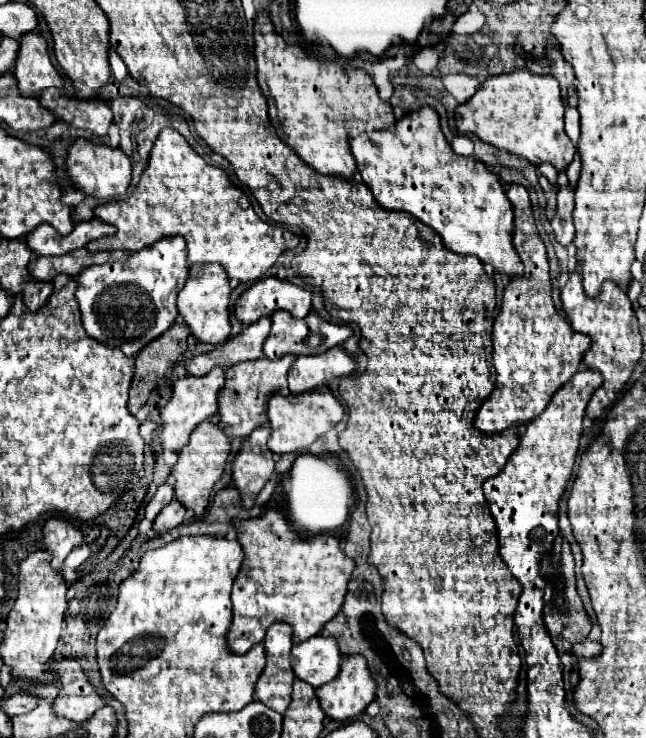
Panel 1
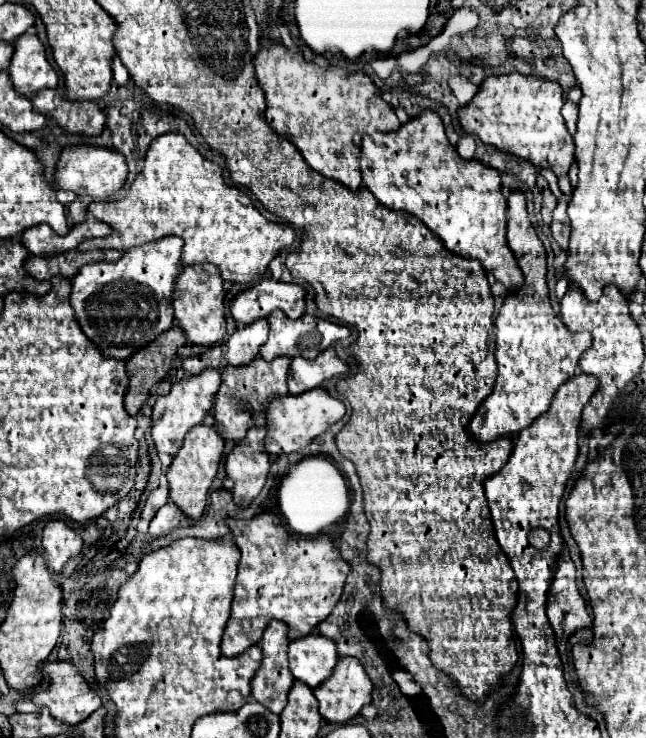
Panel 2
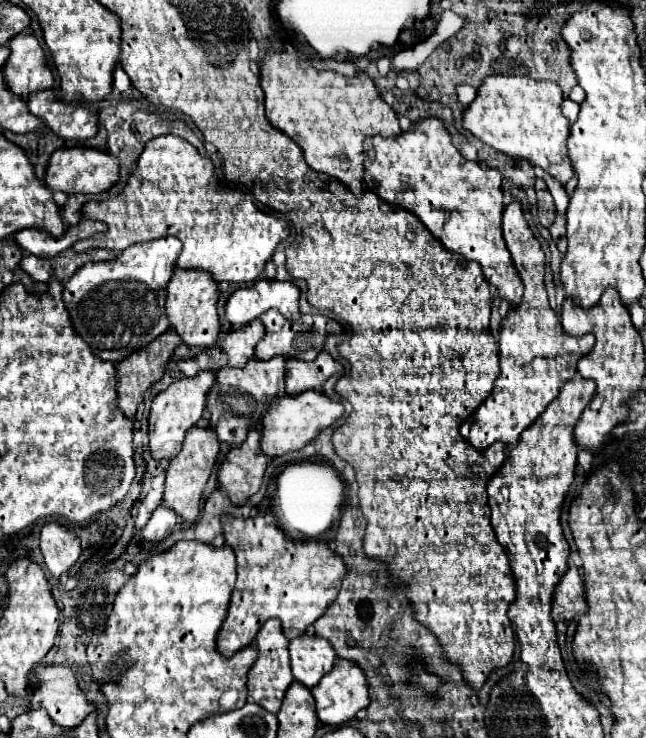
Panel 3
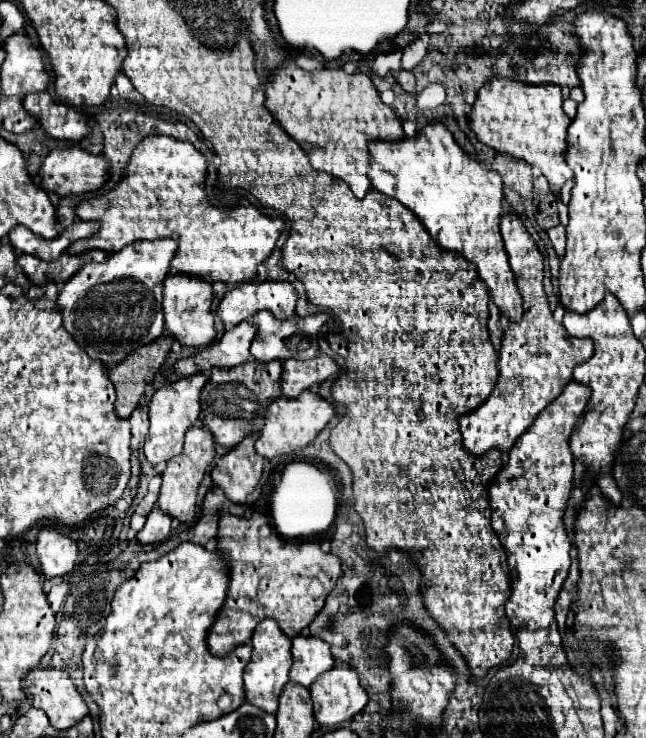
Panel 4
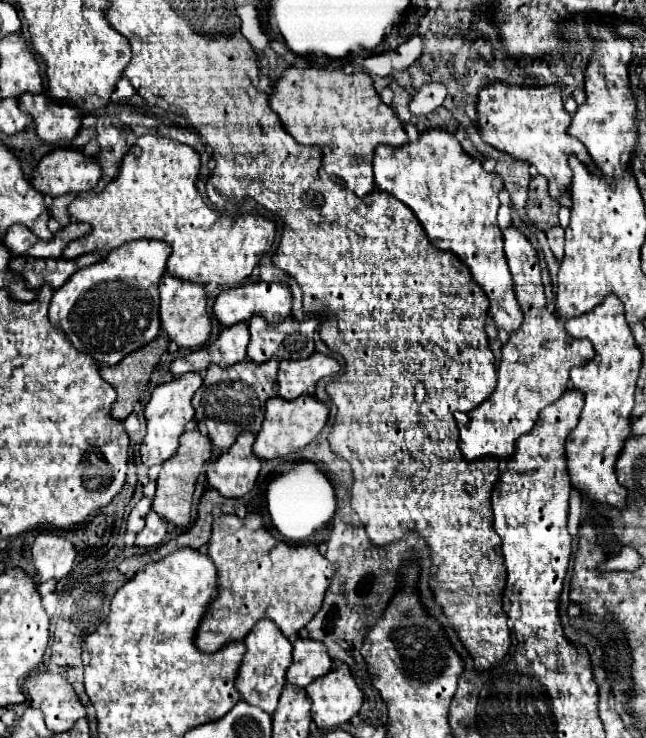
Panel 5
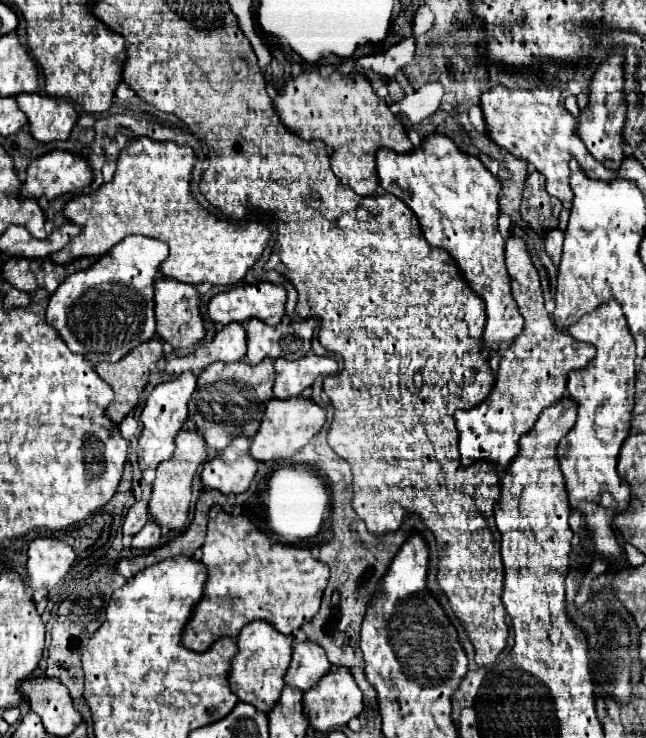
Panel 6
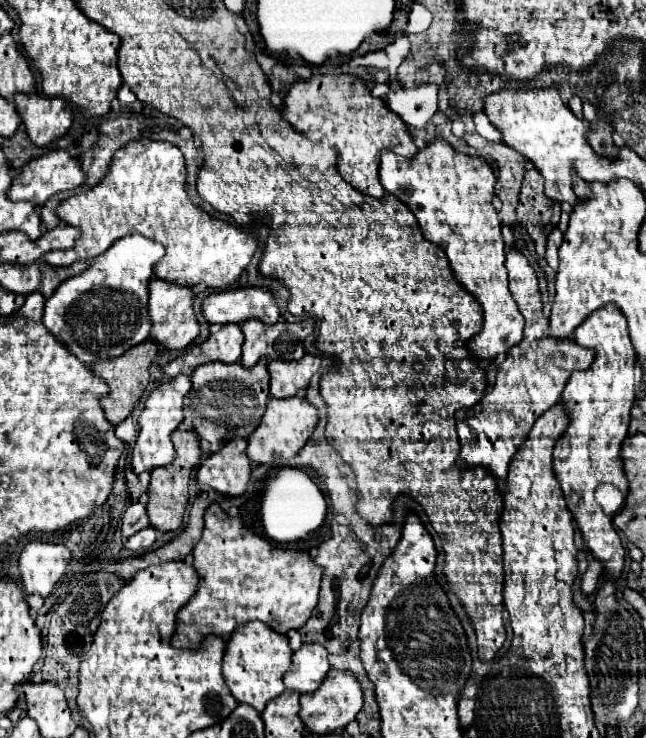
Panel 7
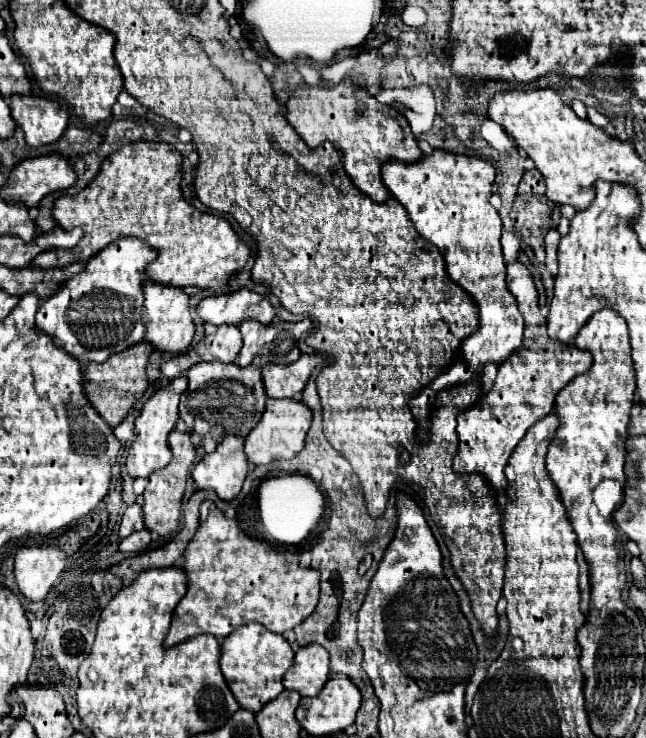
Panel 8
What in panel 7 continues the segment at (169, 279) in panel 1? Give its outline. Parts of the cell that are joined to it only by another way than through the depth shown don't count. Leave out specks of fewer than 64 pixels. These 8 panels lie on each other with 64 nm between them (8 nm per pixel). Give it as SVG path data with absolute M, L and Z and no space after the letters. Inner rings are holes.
M130 234L114 242L92 266L82 274L62 282L46 300L44 326L56 336L64 338L66 348L92 366L98 360L118 358L132 346L148 340L152 320L148 316L148 284L154 278L152 268L166 254L166 248L140 234ZM68 308L68 322L66 322Z

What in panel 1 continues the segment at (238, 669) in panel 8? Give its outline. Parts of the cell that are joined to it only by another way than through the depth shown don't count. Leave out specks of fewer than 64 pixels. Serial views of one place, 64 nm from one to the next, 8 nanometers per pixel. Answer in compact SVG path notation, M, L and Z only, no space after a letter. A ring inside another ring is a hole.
M282 622L272 624L268 628L264 646L266 646L266 668L256 684L256 698L282 714L290 706L294 682L294 672L290 666L292 626Z

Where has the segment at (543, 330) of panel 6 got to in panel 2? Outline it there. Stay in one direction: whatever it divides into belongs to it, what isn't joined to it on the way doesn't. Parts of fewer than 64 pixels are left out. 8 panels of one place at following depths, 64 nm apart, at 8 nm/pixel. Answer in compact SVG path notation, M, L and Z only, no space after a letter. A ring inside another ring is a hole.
M512 190L512 194L508 196L508 244L518 260L518 266L524 272L524 284L514 288L506 295L498 318L494 322L494 326L496 326L494 356L496 356L496 364L498 364L498 378L494 384L494 392L480 404L472 422L468 424L468 430L472 436L476 436L476 442L492 442L502 436L514 436L520 430L524 430L526 426L530 426L540 414L544 414L548 410L558 386L576 374L576 366L578 366L582 352L588 350L588 346L592 346L592 334L570 332L550 306L548 284L546 284L546 250L544 250L540 238L536 236L536 230L530 224L530 218L526 212L526 198L520 190Z

